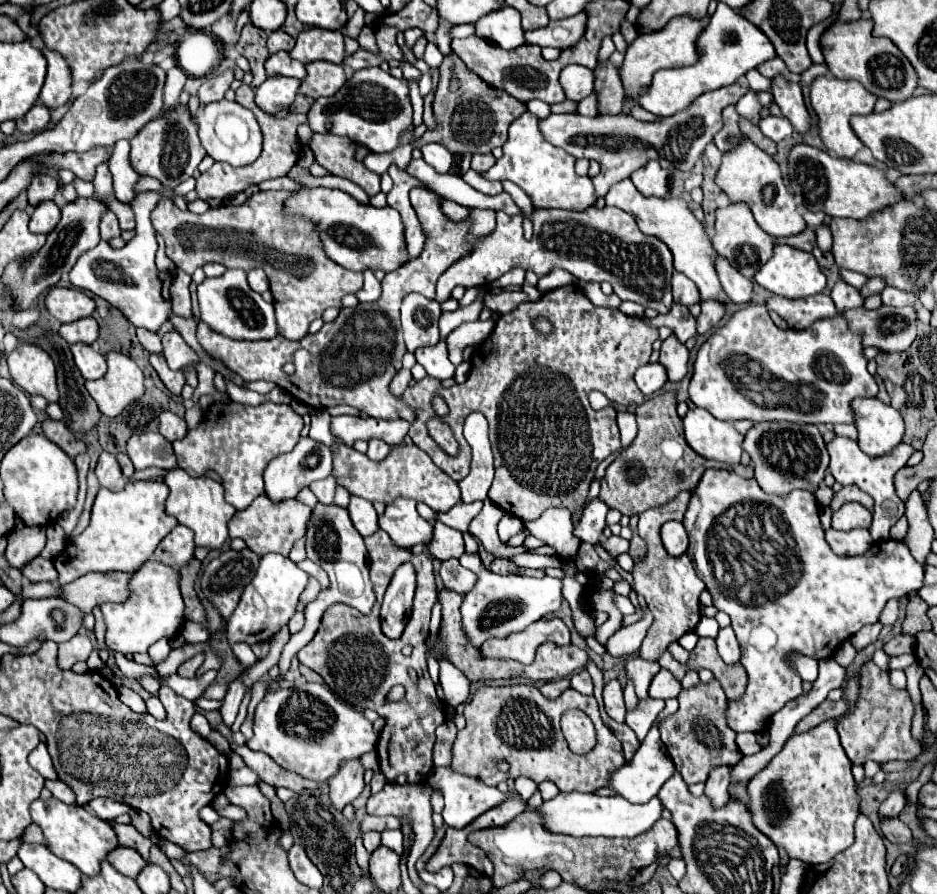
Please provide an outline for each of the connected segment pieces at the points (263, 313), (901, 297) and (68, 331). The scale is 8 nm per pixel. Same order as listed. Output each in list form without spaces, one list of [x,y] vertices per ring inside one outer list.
[[[228,269],[222,277],[204,279],[198,285],[198,303],[200,303],[200,319],[216,333],[232,339],[272,339],[278,335],[274,307],[262,299],[260,293],[252,291],[246,283],[246,271]]]
[[[886,287],[882,291],[882,303],[884,305],[894,305],[894,307],[904,307],[904,305],[914,305],[918,301],[916,293],[902,293],[896,287]]]
[[[78,319],[72,323],[64,323],[58,331],[68,343],[88,343],[92,345],[98,337],[98,323],[96,319]]]

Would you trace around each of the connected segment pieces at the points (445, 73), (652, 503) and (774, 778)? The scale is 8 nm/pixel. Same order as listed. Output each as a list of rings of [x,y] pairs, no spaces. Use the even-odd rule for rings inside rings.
[[[450,51],[448,55],[444,55],[444,61],[440,65],[440,83],[434,97],[436,127],[426,129],[426,133],[420,139],[416,139],[414,147],[440,143],[456,157],[464,153],[490,153],[494,147],[502,147],[506,143],[508,125],[514,119],[518,119],[524,111],[526,111],[526,105],[522,101],[516,101],[516,97],[504,93],[502,89],[486,85],[482,77],[476,77],[476,73],[472,73],[456,57],[456,53]],[[452,77],[456,77],[460,83],[456,91],[450,89]]]
[[[676,391],[660,393],[648,401],[644,401],[640,407],[636,407],[636,421],[638,421],[638,435],[632,441],[628,449],[624,449],[614,463],[606,469],[606,475],[602,479],[600,499],[610,507],[618,509],[622,515],[642,513],[660,505],[666,505],[676,497],[676,493],[682,491],[694,491],[702,473],[708,467],[714,469],[732,469],[724,463],[710,461],[700,457],[690,449],[690,445],[684,439],[684,427],[682,417],[676,411]],[[674,471],[684,473],[684,481],[674,481]]]
[[[840,717],[802,735],[792,735],[784,749],[748,783],[750,815],[756,829],[782,847],[788,857],[808,865],[828,863],[848,849],[854,843],[854,821],[860,813],[852,763],[838,741],[836,721]]]

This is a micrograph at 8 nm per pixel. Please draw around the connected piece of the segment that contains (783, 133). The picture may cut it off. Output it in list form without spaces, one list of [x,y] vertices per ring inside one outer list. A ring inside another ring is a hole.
[[[768,115],[768,117],[760,119],[760,129],[772,141],[782,141],[782,139],[790,137],[794,131],[792,123],[786,117],[776,117],[776,115]]]

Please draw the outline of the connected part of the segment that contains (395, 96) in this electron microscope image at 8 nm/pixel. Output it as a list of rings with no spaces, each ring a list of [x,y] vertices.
[[[404,59],[403,79],[396,79],[380,67],[366,67],[354,73],[352,79],[334,95],[320,97],[308,111],[308,125],[316,133],[334,133],[372,149],[374,153],[388,153],[398,147],[398,135],[412,125],[409,81],[418,81],[422,73]]]

